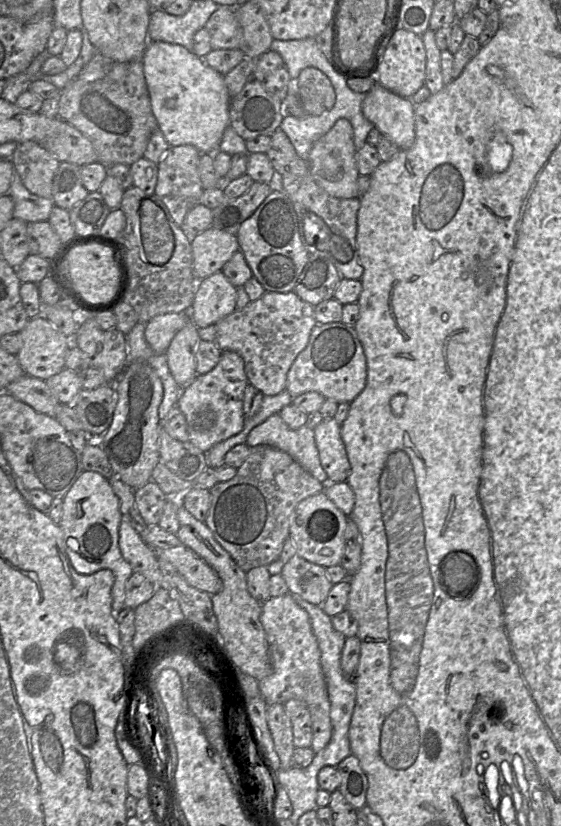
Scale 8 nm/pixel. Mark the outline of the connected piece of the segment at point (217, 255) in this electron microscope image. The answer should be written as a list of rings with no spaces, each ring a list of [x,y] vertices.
[[[213,226],[194,237],[191,241],[191,248],[194,275],[196,278],[202,280],[220,271],[233,254],[240,250],[236,235],[224,232]]]

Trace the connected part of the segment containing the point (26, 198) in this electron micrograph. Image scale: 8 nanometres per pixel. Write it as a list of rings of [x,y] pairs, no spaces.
[[[14,165],[8,194],[14,201],[14,218],[26,223],[48,221],[54,207],[53,200],[29,192],[23,185]]]

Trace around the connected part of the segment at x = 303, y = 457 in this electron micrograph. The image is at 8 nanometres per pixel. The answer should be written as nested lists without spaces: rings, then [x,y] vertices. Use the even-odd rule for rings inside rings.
[[[275,413],[250,431],[245,444],[249,447],[268,445],[284,451],[319,482],[330,483],[320,463],[314,430],[306,425],[292,429]]]

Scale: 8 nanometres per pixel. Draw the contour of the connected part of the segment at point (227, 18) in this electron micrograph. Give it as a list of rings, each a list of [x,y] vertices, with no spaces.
[[[219,6],[206,22],[204,28],[209,32],[212,50],[239,49],[242,29],[234,8]]]

